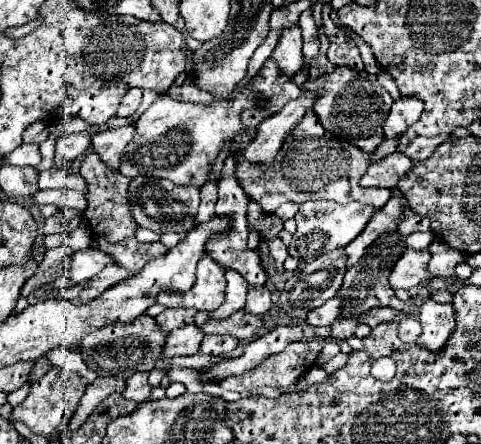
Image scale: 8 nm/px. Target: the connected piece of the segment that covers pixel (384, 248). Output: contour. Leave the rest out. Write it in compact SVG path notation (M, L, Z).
M398 231L384 233L370 247L366 247L366 253L362 255L362 259L348 269L348 273L344 277L346 281L342 283L342 287L338 291L338 297L344 301L342 309L340 309L342 319L358 317L358 315L362 315L362 313L366 313L374 307L392 307L392 309L398 309L398 311L406 311L408 307L414 305L414 298L409 298L407 301L398 301L390 283L388 283L390 271L392 271L394 263L398 261L398 257L404 253L404 249L406 249L406 237L400 235Z

